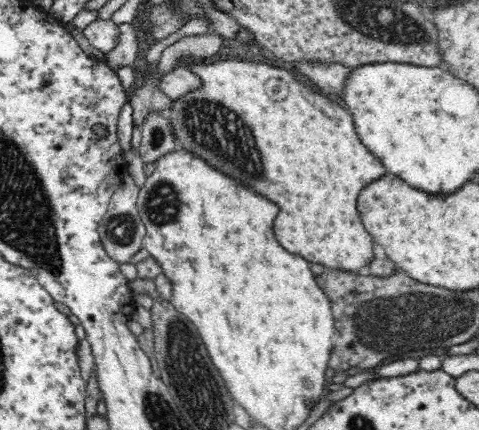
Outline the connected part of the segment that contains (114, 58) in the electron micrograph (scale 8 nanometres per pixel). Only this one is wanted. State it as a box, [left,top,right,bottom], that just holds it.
[102,23,138,71]

